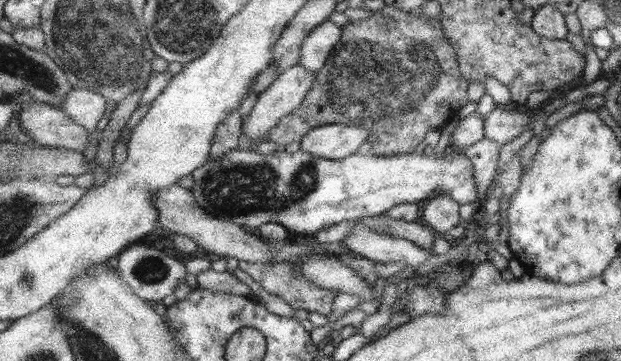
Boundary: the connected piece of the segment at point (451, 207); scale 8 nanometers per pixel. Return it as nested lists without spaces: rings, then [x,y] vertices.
[[[439,193],[428,203],[423,216],[426,224],[430,225],[441,236],[446,236],[460,221],[458,208],[460,203],[446,193]]]

